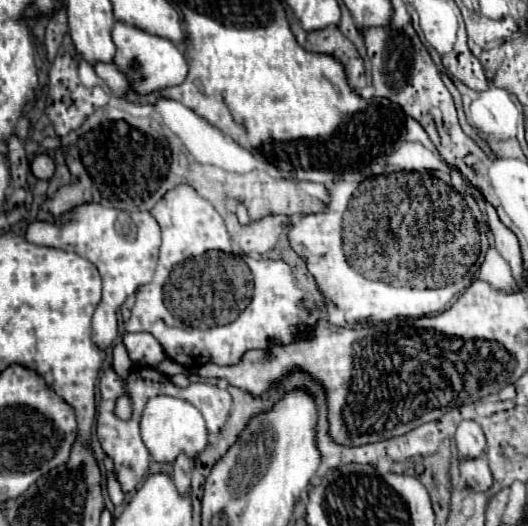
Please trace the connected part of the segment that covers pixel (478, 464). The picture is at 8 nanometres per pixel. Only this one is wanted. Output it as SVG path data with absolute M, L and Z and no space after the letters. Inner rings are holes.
M461 458L459 470L465 474L469 488L475 492L487 492L493 484L493 474L489 470L487 458L475 458L475 460Z

